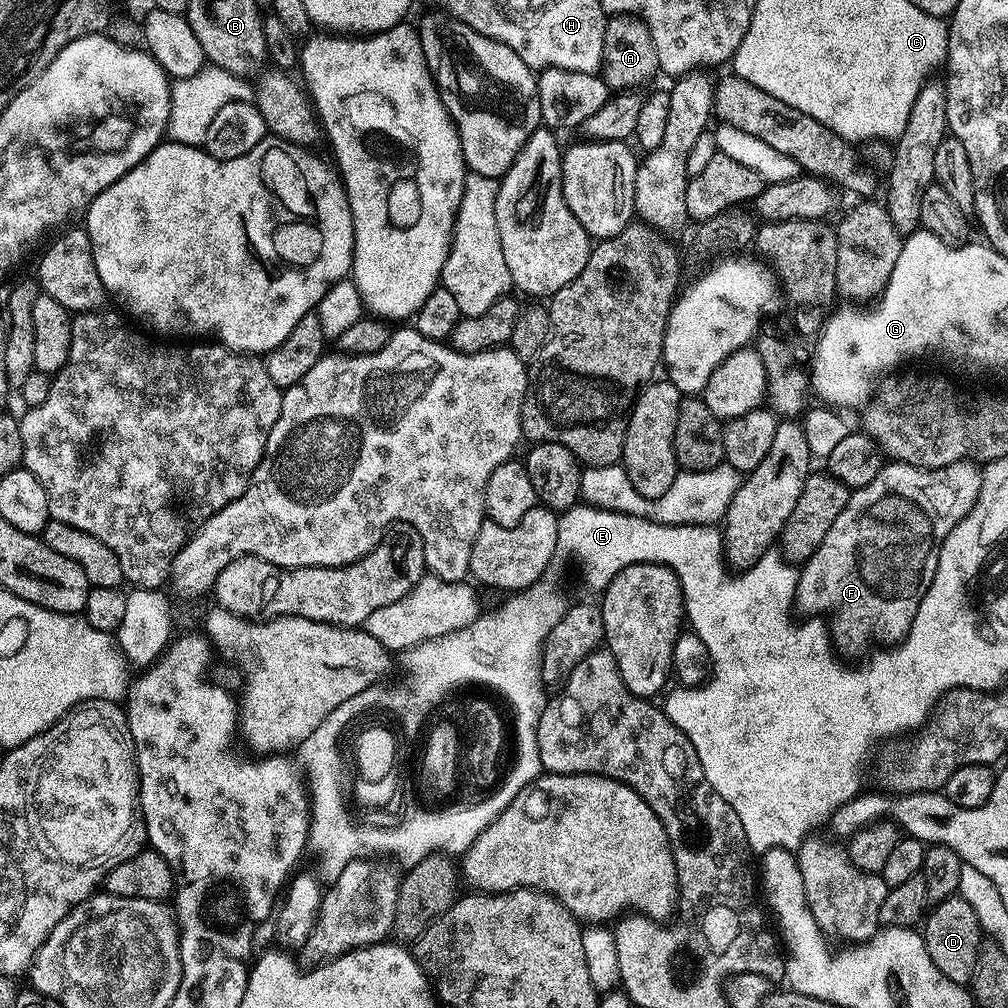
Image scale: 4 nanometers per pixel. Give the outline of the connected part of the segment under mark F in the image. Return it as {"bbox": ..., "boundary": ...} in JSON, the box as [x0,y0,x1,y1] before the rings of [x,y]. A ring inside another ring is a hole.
{"bbox":[794,462,981,657],"boundary":[[[888,462],[881,468],[879,474],[874,478],[874,482],[866,482],[866,486],[855,489],[849,495],[846,502],[846,510],[842,510],[842,514],[838,514],[838,518],[834,518],[834,526],[830,526],[830,530],[826,530],[826,538],[822,538],[822,546],[818,546],[818,550],[814,550],[812,557],[804,561],[799,569],[794,601],[795,607],[799,611],[801,608],[805,612],[803,614],[805,617],[825,618],[824,616],[828,616],[826,624],[830,629],[830,640],[834,645],[835,651],[841,657],[856,656],[859,652],[866,651],[871,646],[872,639],[875,636],[880,640],[899,642],[908,635],[914,618],[918,614],[918,606],[922,602],[926,590],[930,590],[930,586],[934,582],[934,574],[938,570],[940,547],[942,547],[945,538],[950,534],[950,530],[954,530],[954,526],[958,526],[958,522],[962,518],[966,518],[966,514],[972,509],[980,493],[980,474],[981,469],[972,462],[954,462],[950,466],[942,466],[941,468],[915,468],[909,464]]]}

